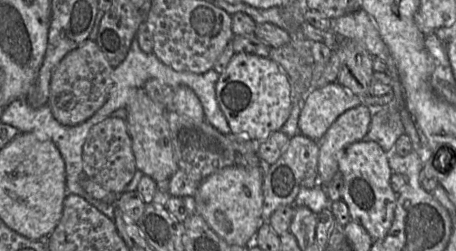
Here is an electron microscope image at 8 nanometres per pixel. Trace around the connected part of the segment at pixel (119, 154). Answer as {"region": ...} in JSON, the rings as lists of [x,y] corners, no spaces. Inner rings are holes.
{"region":[[[109,116],[89,131],[82,151],[84,175],[117,196],[125,192],[137,167],[126,120]]]}

